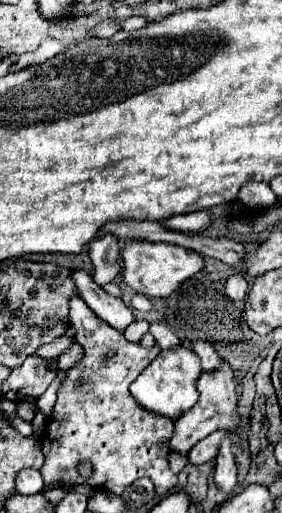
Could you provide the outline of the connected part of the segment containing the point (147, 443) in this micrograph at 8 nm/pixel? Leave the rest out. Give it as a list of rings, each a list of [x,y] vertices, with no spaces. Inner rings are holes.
[[[71,300],[69,310],[71,326],[75,328],[74,339],[85,350],[83,362],[67,372],[65,382],[57,392],[57,404],[47,426],[47,440],[43,440],[45,464],[41,468],[45,484],[51,482],[73,482],[89,484],[93,488],[103,486],[111,494],[121,496],[127,486],[137,478],[151,478],[159,496],[169,494],[177,488],[177,474],[171,472],[167,462],[167,440],[173,434],[173,420],[161,414],[153,414],[139,406],[129,392],[129,384],[155,360],[161,348],[143,348],[127,342],[123,332],[111,328],[107,322],[81,300]],[[117,350],[117,358],[103,362],[105,352]],[[87,462],[93,466],[93,476],[81,476],[79,464]]]

